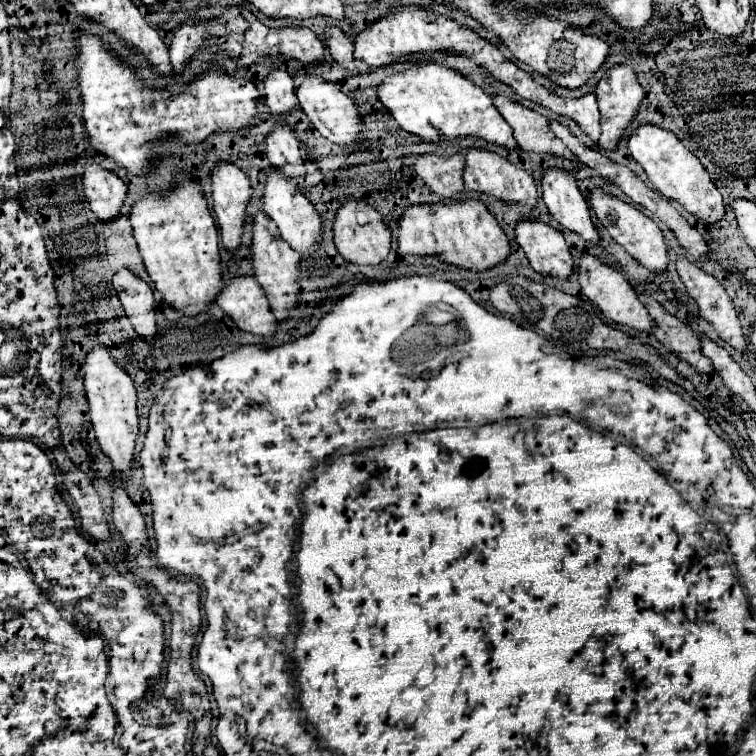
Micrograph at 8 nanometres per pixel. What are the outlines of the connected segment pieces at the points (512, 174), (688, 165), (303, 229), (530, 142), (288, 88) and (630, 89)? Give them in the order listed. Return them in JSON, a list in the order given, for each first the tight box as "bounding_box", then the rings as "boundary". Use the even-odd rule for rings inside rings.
[{"bounding_box":[464,148,538,206],"boundary":[[[468,148],[466,150],[466,164],[464,164],[464,184],[470,190],[478,190],[478,192],[488,192],[498,200],[506,200],[506,202],[522,202],[528,206],[536,206],[536,198],[538,198],[538,190],[534,184],[534,178],[522,170],[516,168],[512,162],[508,162],[506,158],[502,158],[496,152],[488,152],[482,148]]]},{"bounding_box":[626,124,726,222],"boundary":[[[640,124],[630,134],[626,144],[628,144],[628,156],[644,168],[648,180],[662,196],[680,202],[688,212],[696,214],[704,222],[716,222],[726,214],[724,200],[716,184],[710,180],[700,160],[676,138],[676,134],[664,130],[658,124]]]},{"bounding_box":[262,168,322,256],"boundary":[[[270,168],[270,172],[266,172],[262,210],[276,222],[280,234],[294,250],[298,250],[304,256],[312,256],[316,252],[316,244],[322,240],[322,224],[318,212],[314,210],[310,200],[304,198],[300,190],[296,190],[296,186],[290,182],[288,176],[284,176],[280,168]]]},{"bounding_box":[492,94,576,160],"boundary":[[[502,94],[492,96],[492,102],[494,102],[496,110],[504,116],[504,120],[510,124],[510,128],[514,130],[514,138],[520,148],[538,152],[542,156],[554,154],[554,156],[564,156],[564,158],[576,160],[570,154],[570,150],[554,136],[554,132],[548,126],[548,120],[542,114],[538,114]]]},{"bounding_box":[264,68,298,114],"boundary":[[[272,68],[264,78],[264,102],[270,108],[270,114],[286,114],[298,106],[298,98],[294,94],[296,84],[286,70]]]},{"bounding_box":[596,64,644,148],"boundary":[[[614,64],[614,66],[610,66],[610,70],[606,72],[606,76],[596,86],[596,98],[598,98],[600,126],[602,126],[600,146],[602,148],[616,148],[618,138],[622,136],[624,128],[630,124],[632,116],[638,110],[640,100],[644,98],[644,90],[642,90],[642,86],[638,82],[636,72],[628,64]]]}]

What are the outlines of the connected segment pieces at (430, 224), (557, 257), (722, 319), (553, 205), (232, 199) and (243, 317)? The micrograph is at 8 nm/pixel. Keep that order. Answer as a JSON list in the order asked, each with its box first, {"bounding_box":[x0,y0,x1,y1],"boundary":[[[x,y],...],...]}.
[{"bounding_box":[398,200,510,270],"boundary":[[[460,200],[452,204],[412,204],[408,206],[400,220],[398,220],[398,244],[400,244],[400,254],[402,256],[436,256],[440,254],[442,262],[460,266],[460,268],[470,268],[470,270],[484,270],[490,266],[500,264],[506,260],[510,254],[510,244],[502,228],[498,226],[496,218],[490,214],[490,210],[484,206],[480,200]]]},{"bounding_box":[514,220,574,278],"boundary":[[[520,220],[514,232],[518,246],[526,252],[526,258],[536,272],[560,278],[566,278],[572,272],[574,262],[560,230],[542,220]]]},{"bounding_box":[676,256,746,350],"boundary":[[[678,256],[676,258],[676,272],[680,274],[688,294],[696,300],[698,308],[700,308],[700,316],[704,316],[706,320],[710,320],[714,324],[714,328],[718,330],[720,338],[726,340],[730,346],[734,346],[736,350],[744,350],[746,348],[746,338],[742,334],[742,326],[740,326],[740,320],[736,316],[736,310],[734,310],[734,304],[732,304],[732,298],[728,296],[726,288],[708,272],[704,272],[700,266],[696,266],[694,262],[686,260],[684,256]]]},{"bounding_box":[542,168,600,244],"boundary":[[[548,168],[542,176],[542,200],[550,214],[568,230],[578,232],[586,242],[598,244],[600,236],[590,218],[590,208],[576,186],[572,170]]]},{"bounding_box":[210,160,252,250],"boundary":[[[220,160],[210,172],[210,184],[212,184],[214,214],[220,226],[222,244],[228,250],[234,250],[240,244],[244,208],[252,194],[248,176],[236,164],[228,160]]]},{"bounding_box":[216,274,276,336],"boundary":[[[246,274],[226,280],[216,296],[216,302],[238,328],[262,336],[276,332],[276,318],[270,312],[264,290],[252,276]]]}]

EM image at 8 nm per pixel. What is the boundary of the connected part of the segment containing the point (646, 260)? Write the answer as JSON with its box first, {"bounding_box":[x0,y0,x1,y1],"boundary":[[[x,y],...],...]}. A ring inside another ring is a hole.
{"bounding_box":[588,186,668,272],"boundary":[[[600,186],[592,188],[588,192],[588,202],[590,202],[594,214],[598,216],[598,220],[602,222],[602,226],[608,230],[608,234],[620,246],[624,246],[628,254],[632,254],[650,272],[662,272],[662,270],[666,270],[666,266],[668,266],[668,254],[666,254],[666,244],[664,244],[662,232],[660,232],[660,228],[646,214],[642,214],[636,206],[632,206],[632,204],[628,204],[628,202],[616,198],[616,196],[610,196]]]}

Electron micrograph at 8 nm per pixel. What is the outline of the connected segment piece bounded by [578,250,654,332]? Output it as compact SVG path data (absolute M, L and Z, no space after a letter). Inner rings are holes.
M584 250L582 256L580 256L578 280L580 280L580 286L582 286L582 294L586 294L604 312L604 316L610 318L612 322L624 324L624 326L640 330L640 332L650 332L650 328L654 326L646 306L636 298L634 288L626 282L626 278L620 274L620 270L602 262L600 258L588 254L588 250Z

